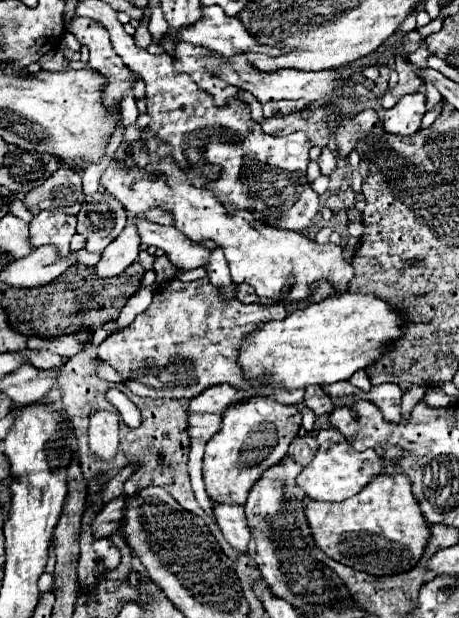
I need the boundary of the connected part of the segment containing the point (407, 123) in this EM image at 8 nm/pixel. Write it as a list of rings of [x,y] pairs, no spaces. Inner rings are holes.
[[[412,93],[404,95],[392,109],[384,115],[384,129],[396,135],[412,135],[420,129],[422,117],[426,113],[426,95]]]

